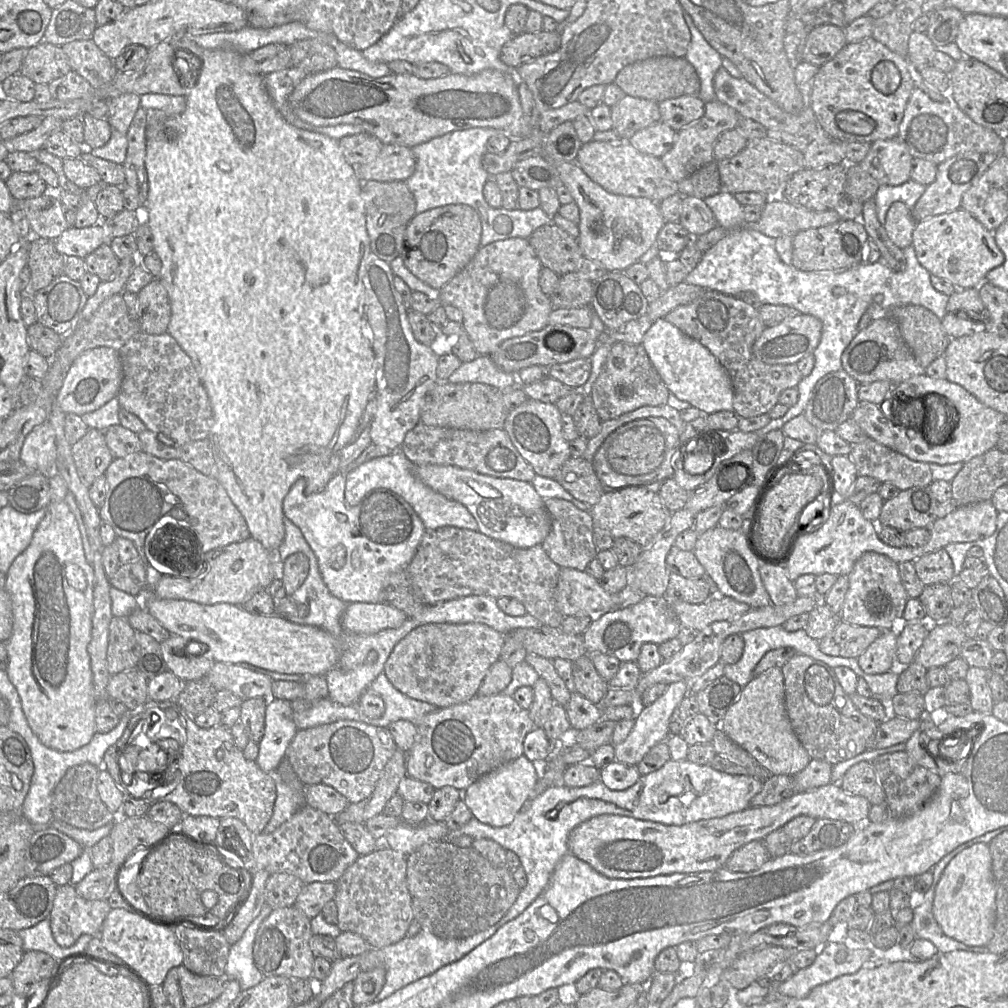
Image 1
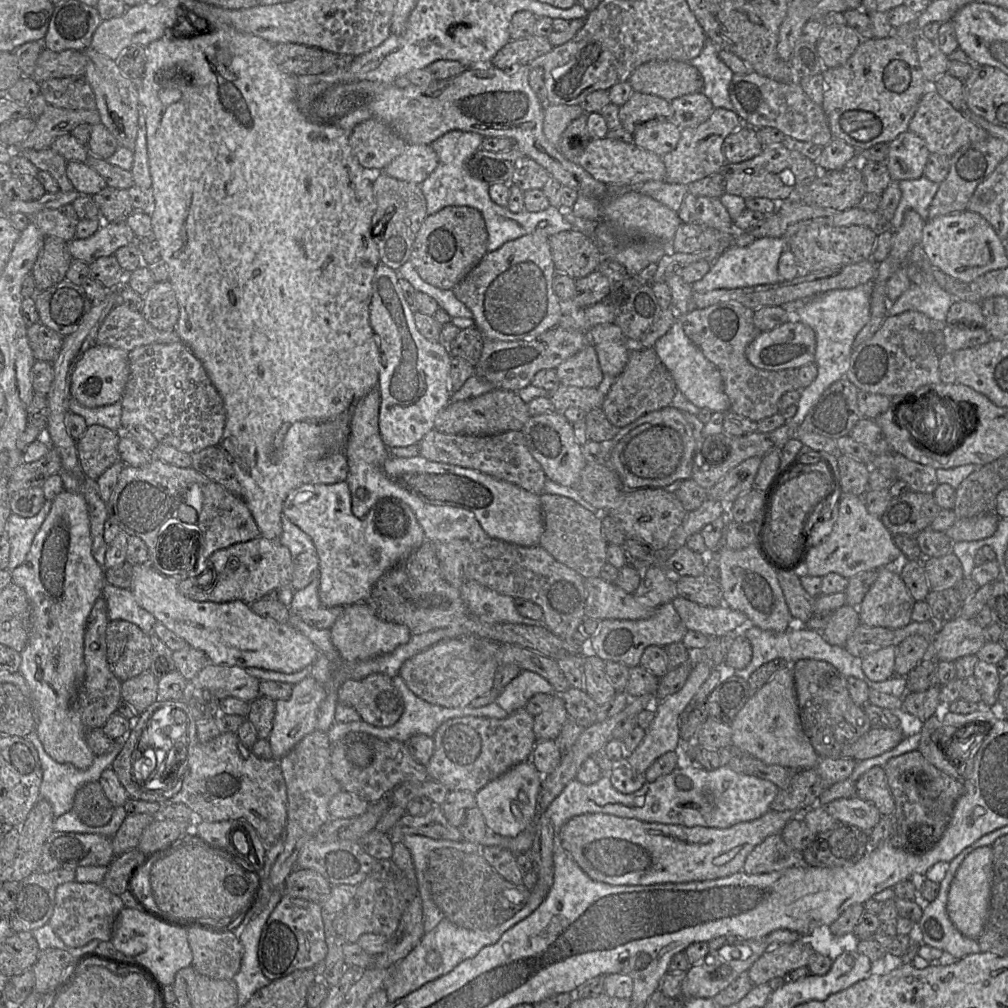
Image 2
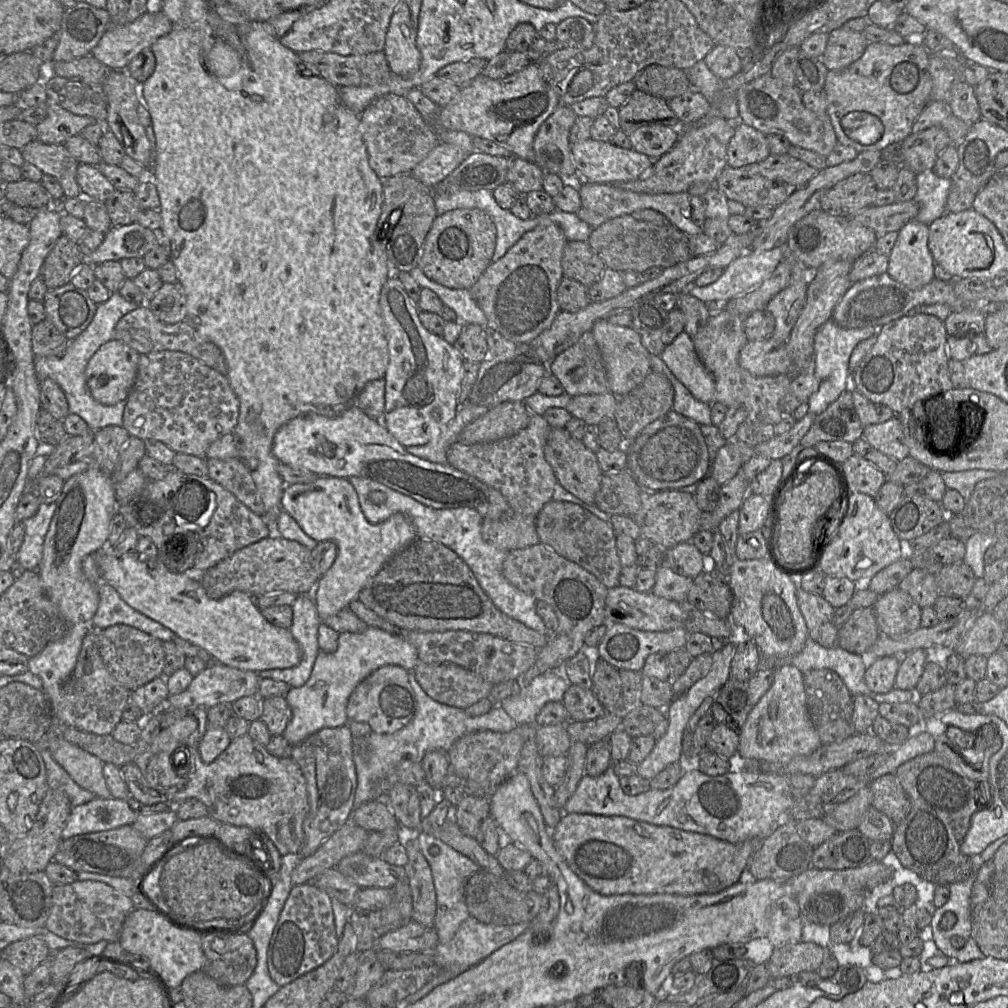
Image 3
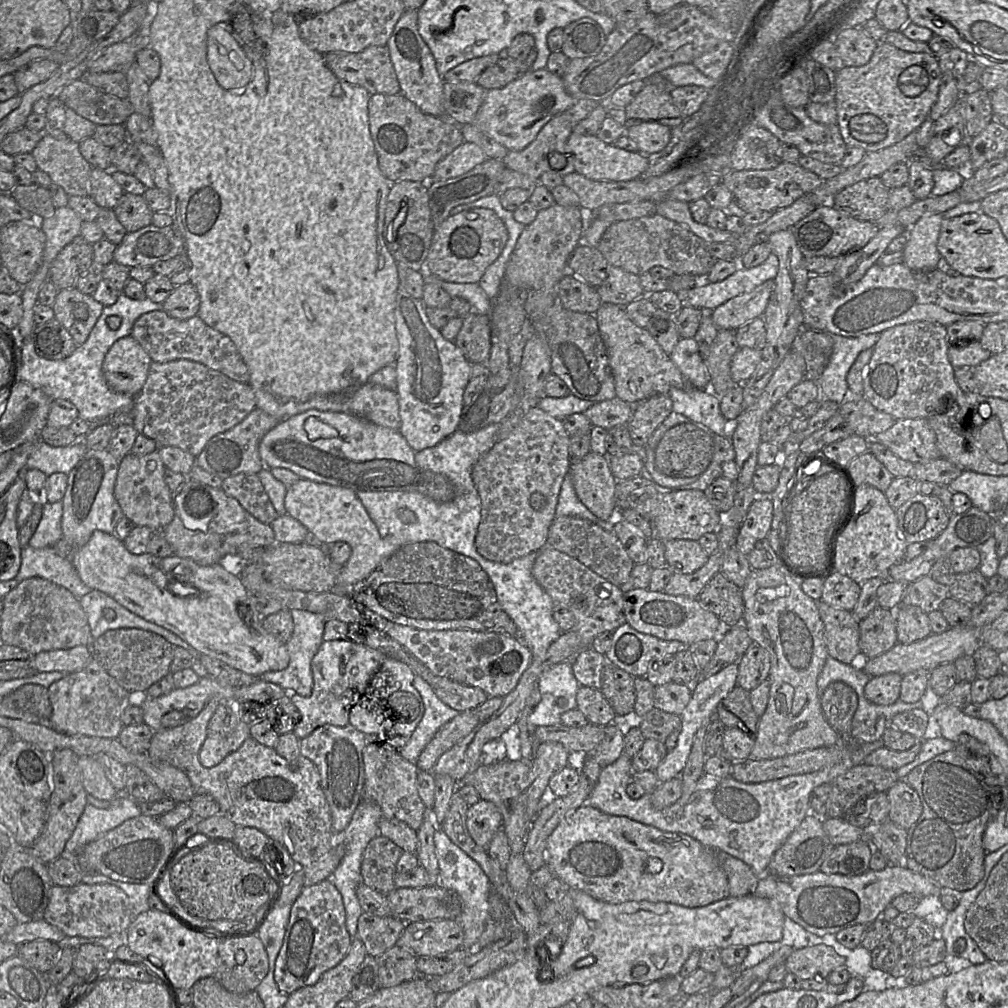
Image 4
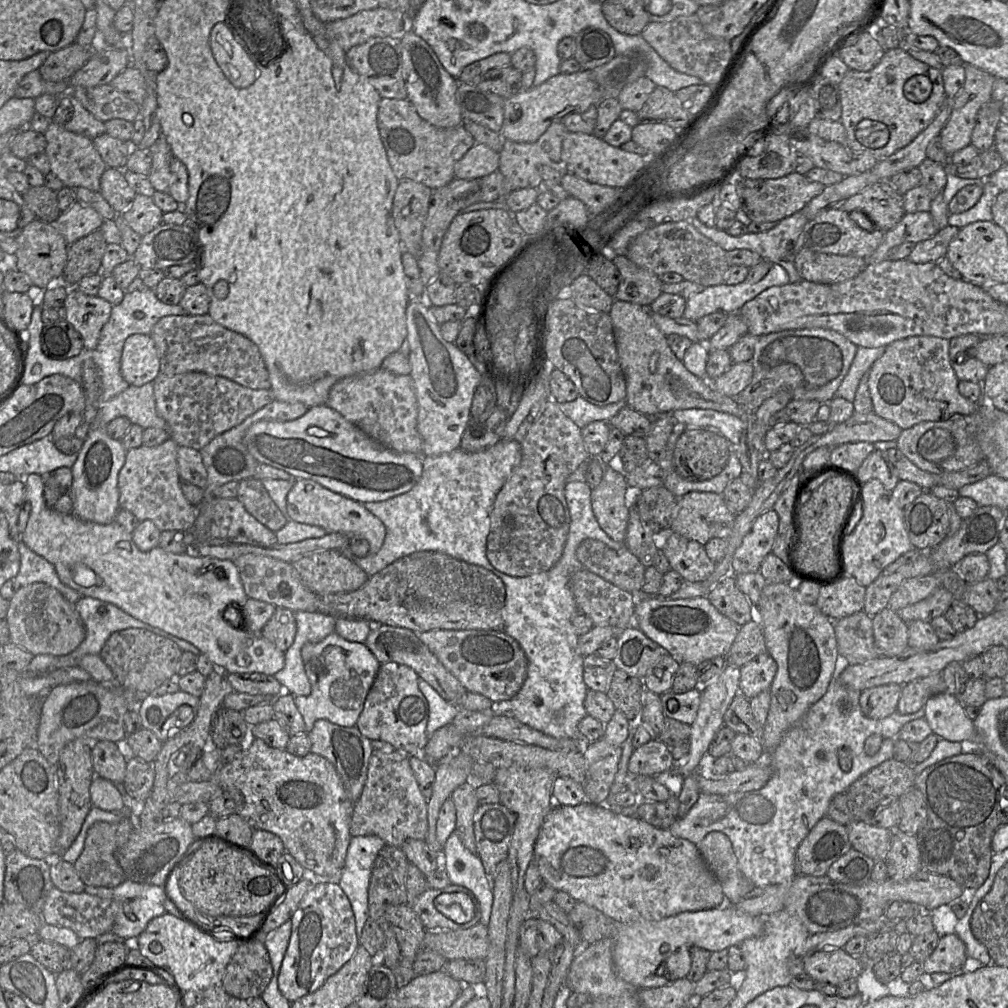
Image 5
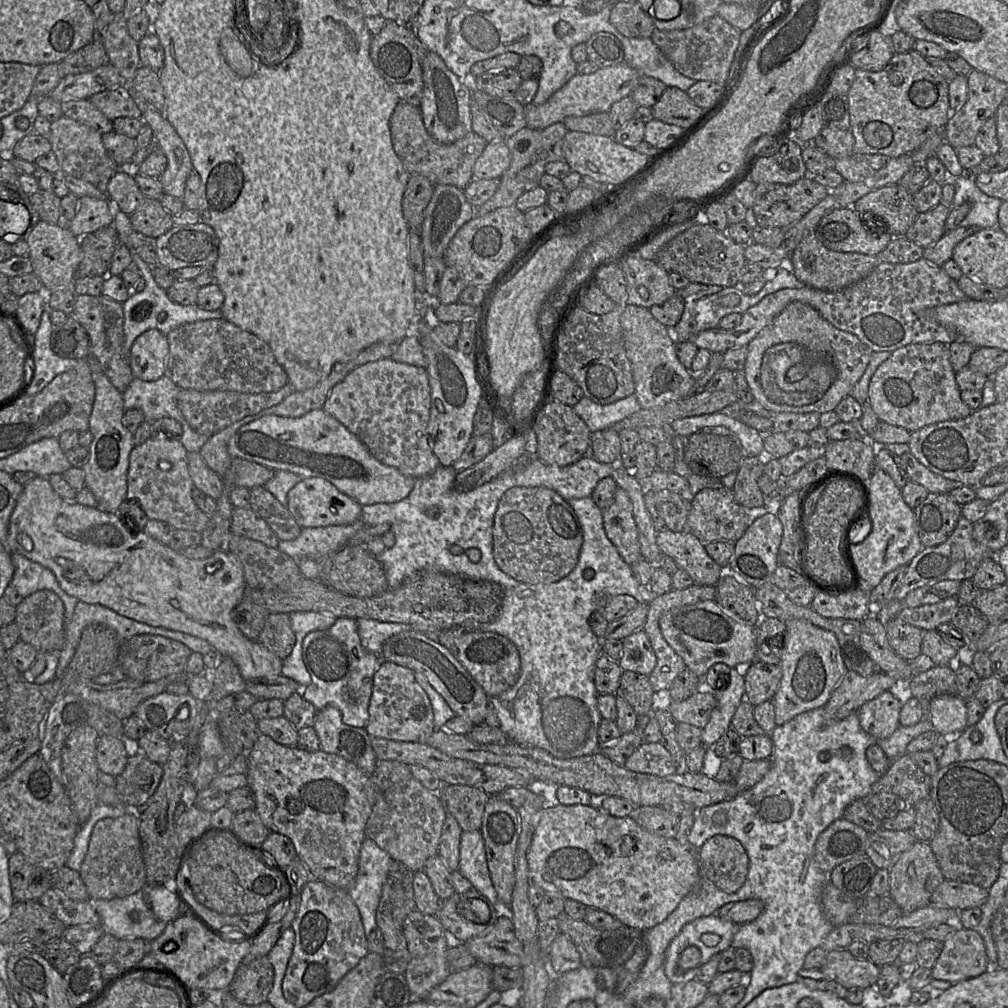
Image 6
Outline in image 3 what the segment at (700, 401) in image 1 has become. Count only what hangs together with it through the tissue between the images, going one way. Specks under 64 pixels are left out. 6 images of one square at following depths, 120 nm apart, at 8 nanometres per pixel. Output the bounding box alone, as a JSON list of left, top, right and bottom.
[660,331,716,404]

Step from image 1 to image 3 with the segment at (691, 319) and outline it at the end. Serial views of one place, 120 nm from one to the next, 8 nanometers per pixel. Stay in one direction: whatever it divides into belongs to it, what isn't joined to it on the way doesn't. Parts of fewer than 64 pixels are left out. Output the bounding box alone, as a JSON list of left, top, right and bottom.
[692,308,792,425]

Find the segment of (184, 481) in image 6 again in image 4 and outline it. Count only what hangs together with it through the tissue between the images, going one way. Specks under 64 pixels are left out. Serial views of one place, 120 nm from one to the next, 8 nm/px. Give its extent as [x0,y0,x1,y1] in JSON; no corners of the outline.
[114,450,175,531]

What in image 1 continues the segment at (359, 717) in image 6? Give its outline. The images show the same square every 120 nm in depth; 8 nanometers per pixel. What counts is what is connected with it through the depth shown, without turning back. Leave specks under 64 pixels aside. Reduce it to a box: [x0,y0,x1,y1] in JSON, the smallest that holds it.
[255,602,406,772]

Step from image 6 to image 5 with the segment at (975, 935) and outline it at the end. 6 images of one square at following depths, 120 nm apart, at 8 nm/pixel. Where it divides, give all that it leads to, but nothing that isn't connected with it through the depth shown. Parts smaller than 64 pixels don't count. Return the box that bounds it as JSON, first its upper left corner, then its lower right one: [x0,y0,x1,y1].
[922,933,967,975]

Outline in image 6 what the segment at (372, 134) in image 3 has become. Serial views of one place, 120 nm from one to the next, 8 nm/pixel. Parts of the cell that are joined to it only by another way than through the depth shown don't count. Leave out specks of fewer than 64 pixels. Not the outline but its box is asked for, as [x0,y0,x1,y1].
[389,102,487,190]

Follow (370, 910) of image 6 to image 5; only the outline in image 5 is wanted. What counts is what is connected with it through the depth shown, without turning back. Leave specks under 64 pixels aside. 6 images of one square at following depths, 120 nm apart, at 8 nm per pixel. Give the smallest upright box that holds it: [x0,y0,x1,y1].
[336,835,385,938]

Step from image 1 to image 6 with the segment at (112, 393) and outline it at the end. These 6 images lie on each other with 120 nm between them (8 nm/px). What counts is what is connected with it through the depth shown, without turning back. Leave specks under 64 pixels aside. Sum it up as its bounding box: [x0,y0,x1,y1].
[129,329,169,381]

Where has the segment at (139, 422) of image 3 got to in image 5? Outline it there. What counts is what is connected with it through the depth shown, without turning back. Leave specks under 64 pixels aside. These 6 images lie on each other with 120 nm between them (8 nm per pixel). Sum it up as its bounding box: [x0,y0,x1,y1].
[153,372,274,450]

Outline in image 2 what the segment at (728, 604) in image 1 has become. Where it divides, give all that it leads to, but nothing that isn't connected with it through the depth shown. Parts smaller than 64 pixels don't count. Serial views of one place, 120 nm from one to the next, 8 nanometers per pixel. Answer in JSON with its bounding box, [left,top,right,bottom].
[671,596,749,637]

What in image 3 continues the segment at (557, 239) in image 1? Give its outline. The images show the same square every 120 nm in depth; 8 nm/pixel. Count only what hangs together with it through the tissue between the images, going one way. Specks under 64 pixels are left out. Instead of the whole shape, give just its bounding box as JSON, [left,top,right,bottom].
[561,241,606,287]

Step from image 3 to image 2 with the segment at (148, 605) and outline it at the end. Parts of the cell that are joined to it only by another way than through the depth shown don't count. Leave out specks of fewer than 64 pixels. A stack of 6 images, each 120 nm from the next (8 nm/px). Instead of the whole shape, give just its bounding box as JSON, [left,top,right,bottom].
[130,564,319,674]

